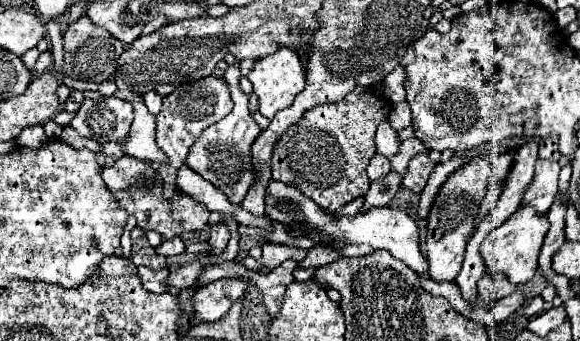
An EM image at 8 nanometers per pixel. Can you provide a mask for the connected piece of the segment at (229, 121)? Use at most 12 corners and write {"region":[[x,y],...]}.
{"region":[[224,73],[234,109],[190,147],[186,165],[240,205],[254,179],[260,127]]}

